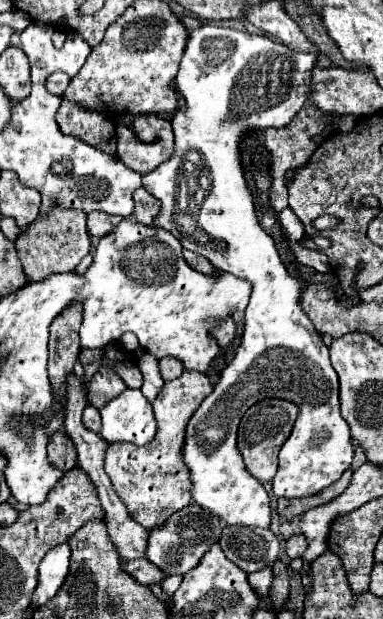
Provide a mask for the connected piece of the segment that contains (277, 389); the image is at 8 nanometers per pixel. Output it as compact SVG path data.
M211 25L191 31L175 79L177 91L185 99L183 107L179 107L175 117L171 119L175 131L175 151L171 159L161 163L155 171L143 175L143 187L163 203L155 225L173 233L185 249L209 259L215 269L253 283L251 301L245 309L245 331L241 337L241 345L237 347L235 357L229 361L229 365L221 371L219 383L215 385L211 395L207 395L207 399L199 405L199 411L195 411L189 419L181 453L183 463L189 469L192 501L221 517L229 525L267 529L271 523L269 495L263 485L243 467L243 457L237 449L239 421L243 413L251 407L251 403L261 401L263 395L287 399L299 407L299 417L293 425L293 433L279 451L279 471L271 481L277 497L291 499L315 495L335 483L353 459L349 425L339 411L339 381L329 361L329 347L321 341L321 335L315 331L311 319L299 307L305 283L285 271L273 239L259 225L253 195L245 181L239 153L239 143L245 131L287 125L295 117L295 113L307 103L313 85L311 71L315 63L317 53L293 51L277 39L265 35L251 35Z

